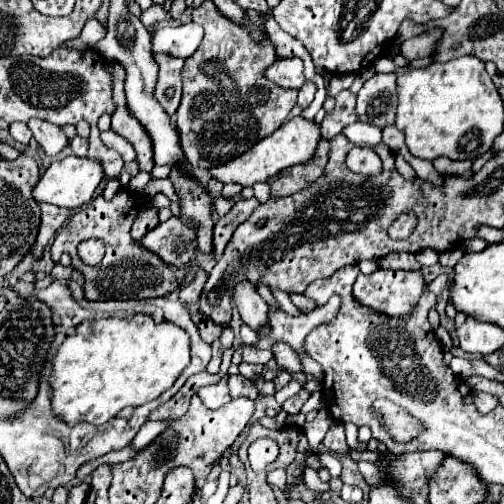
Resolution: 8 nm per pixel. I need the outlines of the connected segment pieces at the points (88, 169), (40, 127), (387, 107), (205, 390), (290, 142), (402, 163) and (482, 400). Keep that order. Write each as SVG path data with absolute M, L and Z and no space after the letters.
M66 156L64 160L56 160L50 164L50 168L40 178L40 182L34 186L32 196L38 202L48 202L48 204L64 206L64 208L78 208L94 196L102 178L104 178L104 168L98 160L80 158L80 156Z
M30 120L28 128L32 130L36 142L44 148L44 152L48 156L56 156L60 154L60 150L68 144L68 138L64 134L64 130L58 124L50 124L48 120Z
M374 74L358 92L356 114L360 122L384 128L394 124L396 106L396 74Z
M226 376L218 382L218 384L212 384L212 386L202 386L198 390L198 396L202 398L204 406L206 408L220 408L222 404L230 402L230 394L228 394L228 386L226 386Z
M294 116L292 120L282 124L272 136L266 136L254 148L244 152L242 156L230 160L228 164L212 168L210 172L212 172L214 178L218 178L224 184L238 182L242 186L254 186L256 182L266 182L268 178L276 176L278 172L282 172L282 170L286 170L294 164L304 164L306 160L310 160L310 156L314 156L320 140L322 140L322 132L320 132L318 122L306 120L302 116Z
M397 154L395 158L395 167L405 179L413 180L416 178L415 171L399 154Z
M474 392L474 404L476 404L478 412L486 414L486 412L494 410L494 408L500 404L500 400L498 400L498 396L494 396L494 394L486 394L486 392Z

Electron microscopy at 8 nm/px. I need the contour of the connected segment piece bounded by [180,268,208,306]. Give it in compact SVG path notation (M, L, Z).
M202 268L194 274L194 278L190 280L190 284L186 284L182 290L180 290L180 298L182 298L182 302L186 304L186 306L192 306L198 298L200 298L200 294L202 294L202 288L204 288L204 284L206 284L206 276L208 276L208 272L204 272Z

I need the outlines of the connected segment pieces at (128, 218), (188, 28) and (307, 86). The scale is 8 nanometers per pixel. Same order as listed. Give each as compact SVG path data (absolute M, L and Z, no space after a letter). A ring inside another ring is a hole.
M120 190L114 200L106 202L100 196L92 198L86 206L78 208L70 220L66 222L66 226L58 232L58 236L52 242L52 258L54 262L58 262L60 254L66 250L72 256L72 264L74 268L78 268L84 278L84 292L88 300L128 300L128 298L154 298L154 296L166 296L172 290L176 290L184 278L184 272L180 276L180 272L176 268L168 268L158 256L154 256L152 252L144 250L138 246L138 242L134 242L130 238L130 226L134 222L134 216L138 214L138 208L144 206L144 200L140 202L138 194L130 194L126 190ZM88 238L98 238L104 242L106 246L106 254L102 258L100 264L96 266L86 266L82 262L82 258L76 254L76 248L82 240Z
M194 22L182 24L182 26L164 24L154 32L152 46L154 46L156 54L166 52L176 58L188 58L200 46L202 36L204 36L202 26L198 26Z
M304 82L304 86L298 90L298 106L308 108L310 102L314 100L314 92L316 92L316 86L312 82Z

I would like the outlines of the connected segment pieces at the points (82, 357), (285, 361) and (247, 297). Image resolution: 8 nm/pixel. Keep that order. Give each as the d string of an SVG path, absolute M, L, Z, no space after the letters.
M134 314L130 320L126 318L100 318L82 322L72 336L68 336L58 354L52 360L52 410L62 416L70 426L82 422L104 424L114 418L126 406L142 406L154 398L158 398L164 390L168 390L180 372L190 364L190 336L170 324L168 320L154 322L150 314Z
M284 342L274 344L272 346L272 354L274 354L274 358L276 358L276 362L278 362L280 368L284 368L288 372L300 372L302 370L298 356L294 354L294 350L288 344L284 344Z
M240 282L234 292L234 302L236 302L236 308L238 308L244 324L248 324L254 332L260 332L270 326L270 318L268 318L270 308L260 298L260 294L256 292L256 288L252 284Z

